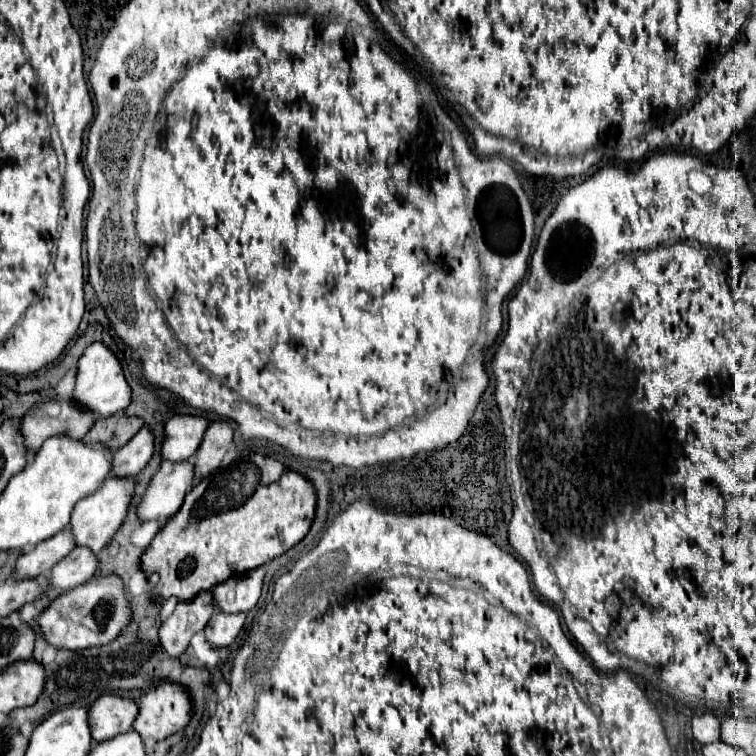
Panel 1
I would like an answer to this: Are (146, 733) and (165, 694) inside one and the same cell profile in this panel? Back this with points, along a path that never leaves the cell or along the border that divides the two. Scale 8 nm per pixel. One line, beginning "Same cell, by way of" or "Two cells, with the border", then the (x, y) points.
Same cell, by way of (148, 731), (150, 715)

